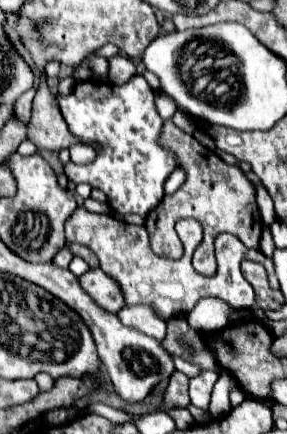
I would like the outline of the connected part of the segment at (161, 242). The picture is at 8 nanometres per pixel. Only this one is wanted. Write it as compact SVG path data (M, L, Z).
M172 120L164 122L164 146L172 148L180 160L180 166L186 170L186 182L146 216L146 230L150 234L150 246L158 256L180 258L180 238L174 230L176 220L194 218L204 228L204 240L200 242L192 258L197 272L204 276L214 276L216 257L214 241L218 234L230 232L240 238L248 248L258 248L262 236L262 218L256 204L256 186L240 170L240 166L230 166L214 152L204 148L192 134L180 130Z

